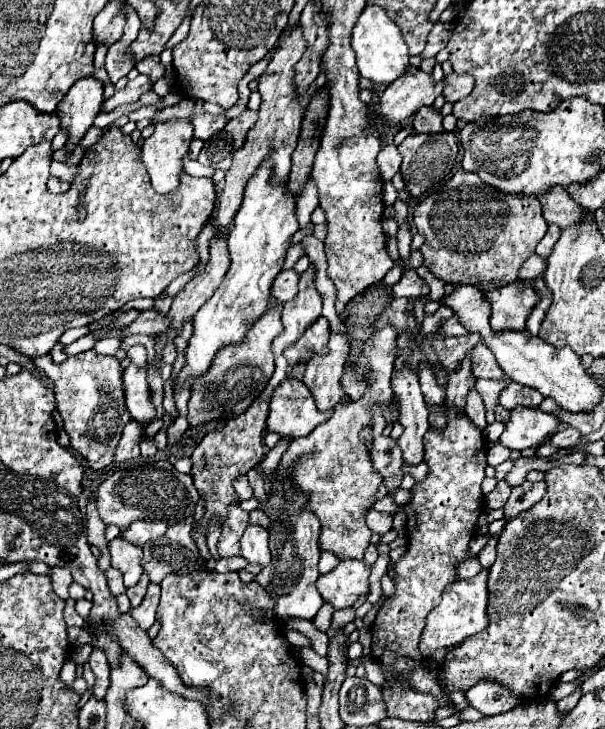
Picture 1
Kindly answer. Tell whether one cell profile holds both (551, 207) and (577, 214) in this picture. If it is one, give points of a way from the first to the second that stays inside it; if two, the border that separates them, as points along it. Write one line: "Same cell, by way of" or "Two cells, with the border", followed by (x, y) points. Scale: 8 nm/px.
Same cell, by way of (566, 205)

